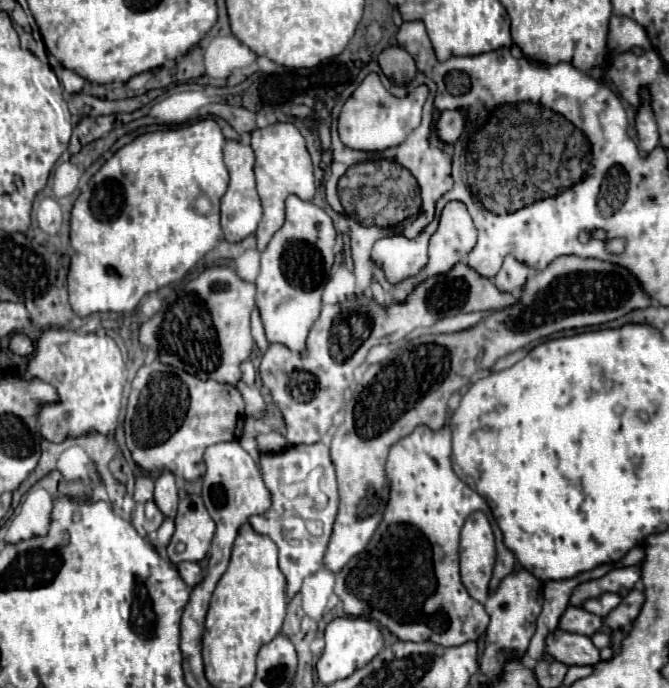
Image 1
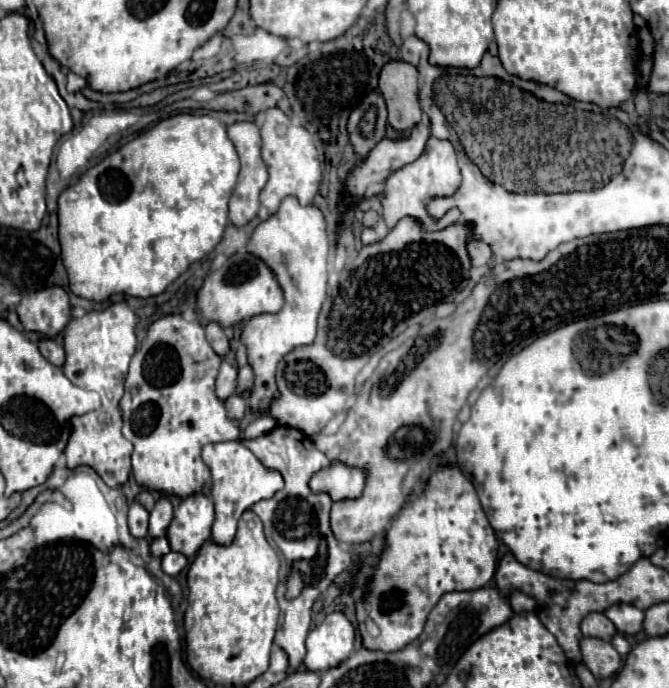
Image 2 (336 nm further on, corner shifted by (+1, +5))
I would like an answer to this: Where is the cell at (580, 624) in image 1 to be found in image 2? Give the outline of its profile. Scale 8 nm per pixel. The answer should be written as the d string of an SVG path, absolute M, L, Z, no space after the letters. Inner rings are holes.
M590 613L582 621L582 633L584 637L596 637L602 641L610 641L616 635L614 623L604 613Z

